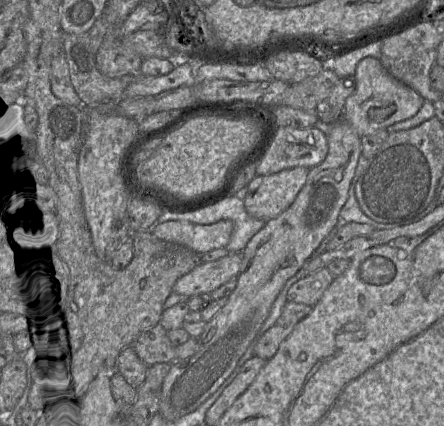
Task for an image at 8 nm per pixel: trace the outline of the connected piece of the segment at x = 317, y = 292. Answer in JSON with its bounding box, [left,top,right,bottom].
[287,267,334,307]

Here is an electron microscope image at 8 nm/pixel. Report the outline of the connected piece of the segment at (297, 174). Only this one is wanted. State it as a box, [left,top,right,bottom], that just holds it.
[244,167,309,218]

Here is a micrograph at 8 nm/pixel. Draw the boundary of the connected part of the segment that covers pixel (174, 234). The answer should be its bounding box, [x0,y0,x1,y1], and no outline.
[151,220,233,254]

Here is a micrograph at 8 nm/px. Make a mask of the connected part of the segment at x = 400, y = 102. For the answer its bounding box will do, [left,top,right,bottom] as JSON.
[342,57,425,137]

